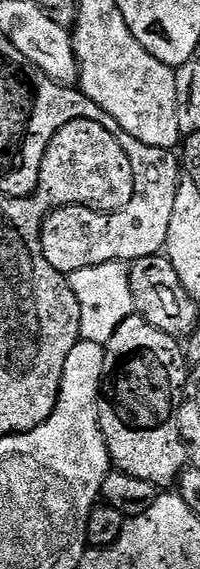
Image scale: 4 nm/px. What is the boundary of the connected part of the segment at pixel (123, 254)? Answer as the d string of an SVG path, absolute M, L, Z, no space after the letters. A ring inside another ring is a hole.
M118 131L117 137L122 148L128 153L128 161L132 161L132 201L128 201L128 205L117 208L113 213L103 213L86 205L62 205L51 210L42 221L42 252L46 263L52 265L52 269L56 269L61 275L69 277L77 270L104 265L106 262L133 261L140 257L157 255L165 248L168 220L172 217L172 201L176 199L180 178L179 156L173 150L165 151L159 147L144 145L144 141L136 141L136 137L123 131Z

